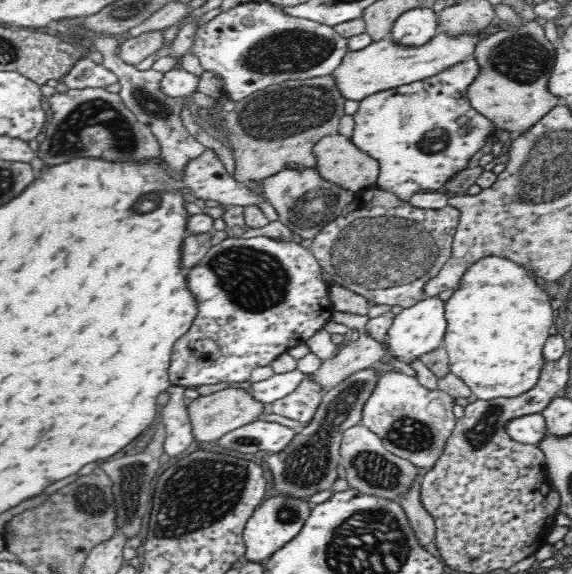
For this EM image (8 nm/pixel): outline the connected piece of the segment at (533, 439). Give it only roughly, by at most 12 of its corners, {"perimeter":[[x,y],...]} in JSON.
{"perimeter":[[535,413],[506,424],[511,439],[537,445],[547,436],[545,417]]}

